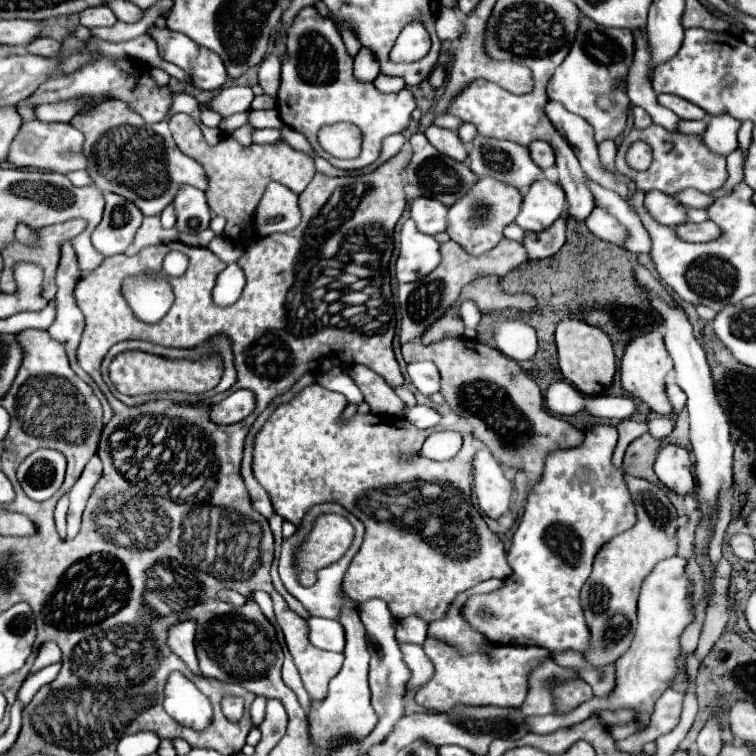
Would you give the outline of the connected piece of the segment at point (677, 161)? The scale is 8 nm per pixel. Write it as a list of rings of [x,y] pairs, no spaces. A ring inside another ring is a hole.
[[[651,125],[647,129],[633,129],[629,135],[623,137],[619,149],[617,149],[617,159],[615,159],[615,167],[621,175],[627,175],[635,181],[637,189],[641,191],[663,191],[667,195],[677,195],[687,187],[693,187],[701,193],[711,193],[715,189],[721,189],[723,183],[727,181],[727,165],[725,165],[725,157],[717,155],[713,151],[709,151],[709,147],[703,143],[701,135],[683,135],[683,133],[673,133],[663,129],[661,125]],[[643,139],[645,143],[649,143],[653,147],[653,163],[647,171],[633,171],[629,169],[629,165],[625,163],[625,151],[627,147],[637,141]]]

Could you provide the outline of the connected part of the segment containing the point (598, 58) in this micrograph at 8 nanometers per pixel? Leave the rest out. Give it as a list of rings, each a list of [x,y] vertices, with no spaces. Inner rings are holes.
[[[581,15],[575,43],[571,45],[569,55],[557,67],[555,75],[547,85],[549,99],[567,105],[571,113],[581,115],[585,121],[593,125],[597,143],[605,139],[617,139],[617,135],[621,135],[626,126],[631,103],[626,92],[626,82],[621,82],[618,86],[617,79],[627,77],[631,55],[633,55],[633,33],[629,29],[603,27],[593,23],[589,17]]]

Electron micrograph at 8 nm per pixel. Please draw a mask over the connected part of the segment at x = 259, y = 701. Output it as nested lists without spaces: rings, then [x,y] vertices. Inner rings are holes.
[[[255,697],[253,705],[251,705],[251,723],[253,727],[259,727],[263,717],[265,717],[265,697]]]

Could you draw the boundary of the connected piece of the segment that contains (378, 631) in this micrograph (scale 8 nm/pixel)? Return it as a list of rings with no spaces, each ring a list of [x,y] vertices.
[[[371,599],[367,603],[359,605],[359,615],[363,625],[367,627],[367,639],[369,639],[369,653],[371,653],[371,667],[369,667],[369,687],[371,687],[371,705],[375,709],[375,713],[379,715],[379,723],[375,727],[375,731],[371,731],[367,735],[367,739],[363,739],[359,749],[371,749],[371,745],[379,745],[383,743],[389,733],[395,729],[397,721],[403,717],[405,713],[405,703],[407,703],[407,681],[411,677],[409,667],[403,661],[403,655],[399,651],[399,645],[395,641],[395,625],[397,621],[393,619],[393,615],[387,611],[387,603],[383,603],[381,599]]]

